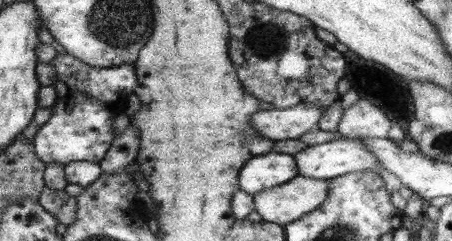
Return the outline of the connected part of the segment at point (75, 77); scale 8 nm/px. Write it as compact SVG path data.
M67 52L51 61L57 70L53 87L57 92L51 118L37 131L33 143L35 153L45 163L65 165L70 161L99 163L115 139L113 117L126 109L126 103L137 85L134 64L115 67L91 67Z

